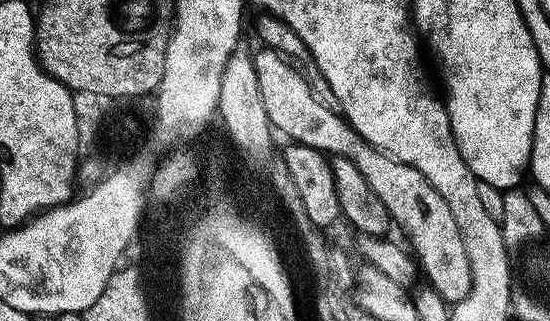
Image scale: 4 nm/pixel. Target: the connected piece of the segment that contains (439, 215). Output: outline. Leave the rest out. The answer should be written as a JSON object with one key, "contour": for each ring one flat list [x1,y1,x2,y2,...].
{"contour":[[262,51,262,54,257,54,254,63,259,73,260,91,269,124,274,129,278,128,284,136,291,137,288,138,291,142,317,149,334,159,352,162,360,175,364,175,368,187,372,187,380,203,388,207,391,218,406,228,406,233,414,244,413,252,416,254,417,264,422,273,426,272,433,290,447,303,464,300,473,287,468,242,462,236,462,229,456,223,450,205,444,203,436,187,432,187,432,183,428,183,428,179,424,179,424,175,420,175,420,171,416,171,411,165,400,163,389,153,369,145,354,130,353,125,343,120,337,112,334,114,324,102,317,101,309,83,281,53]]}

